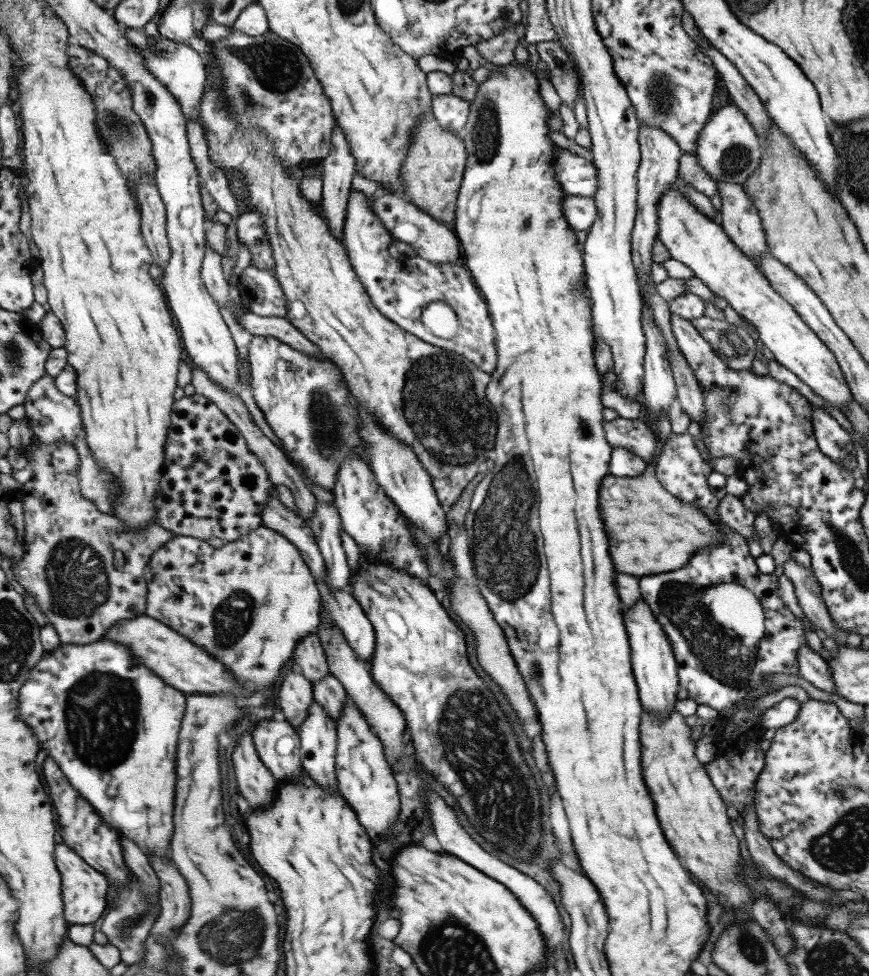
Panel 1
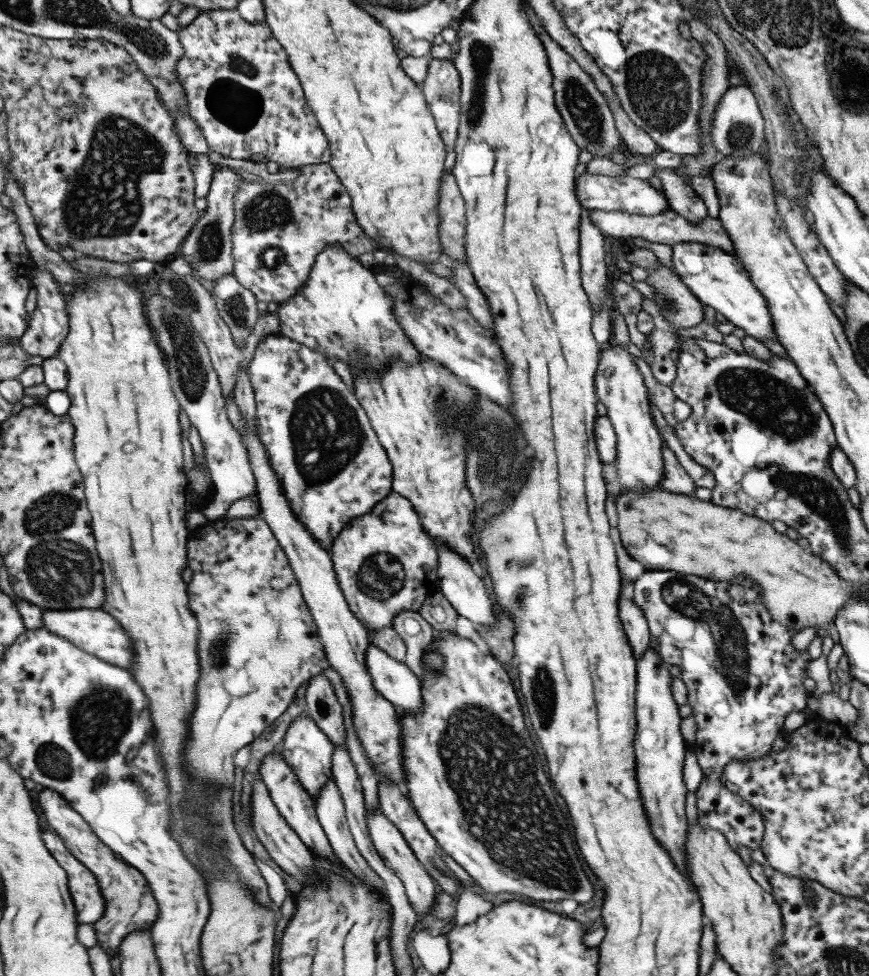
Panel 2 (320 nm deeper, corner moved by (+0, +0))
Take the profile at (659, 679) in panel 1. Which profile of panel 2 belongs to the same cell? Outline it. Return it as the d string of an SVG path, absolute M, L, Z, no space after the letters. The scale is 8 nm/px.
M648 647L637 658L636 681L634 688L635 738L633 751L635 754L635 773L641 807L649 823L652 835L656 841L672 857L677 871L686 877L684 840L688 826L685 821L684 803L686 786L682 780L682 768L686 742L679 731L682 719L677 713L677 706L673 700L670 688L668 664L660 659L655 650Z

